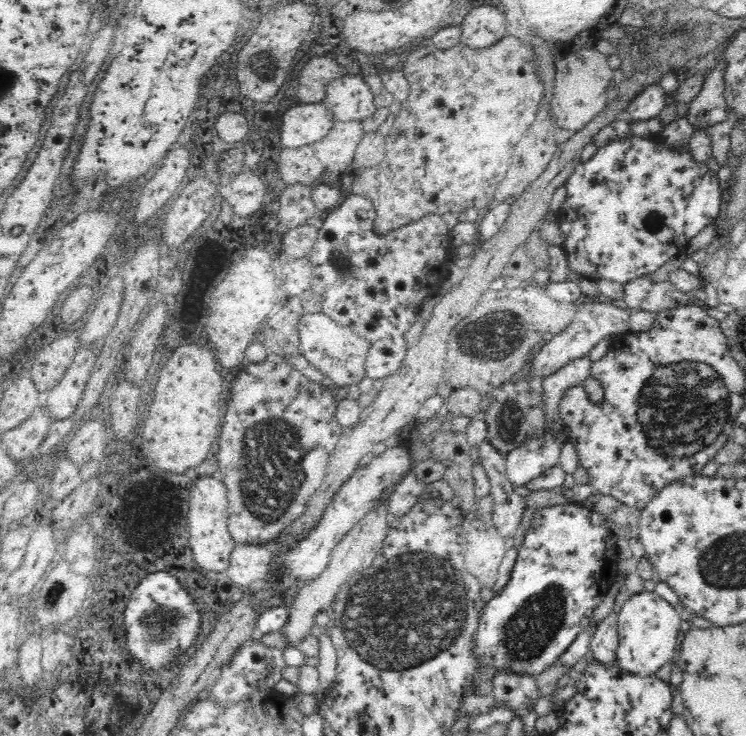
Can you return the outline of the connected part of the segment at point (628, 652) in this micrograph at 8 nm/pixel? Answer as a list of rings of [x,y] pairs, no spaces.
[[[641,591],[631,597],[623,597],[617,607],[618,615],[618,648],[616,648],[616,665],[624,669],[626,673],[636,675],[665,674],[672,654],[680,648],[682,631],[682,612],[672,606],[664,598],[660,597],[655,591]]]

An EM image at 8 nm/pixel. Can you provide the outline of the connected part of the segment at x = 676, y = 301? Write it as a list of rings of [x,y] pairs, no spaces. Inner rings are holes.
[[[670,281],[657,282],[642,300],[641,310],[658,313],[693,303],[707,302],[710,298],[711,293],[705,287],[684,292],[678,290]]]

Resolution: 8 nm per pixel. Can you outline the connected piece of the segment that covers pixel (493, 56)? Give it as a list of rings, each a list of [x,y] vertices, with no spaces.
[[[506,35],[496,44],[483,49],[472,49],[462,42],[454,45],[451,49],[439,49],[428,43],[428,48],[421,47],[408,54],[408,58],[401,65],[401,71],[404,72],[412,92],[408,96],[408,100],[402,102],[400,112],[395,116],[392,130],[382,139],[385,145],[385,157],[373,167],[358,168],[362,174],[358,172],[353,177],[353,181],[350,181],[351,194],[364,196],[372,201],[376,211],[376,232],[385,235],[390,230],[396,230],[404,224],[410,224],[410,222],[429,214],[443,215],[451,220],[458,214],[464,214],[464,210],[478,210],[480,216],[483,216],[486,211],[495,205],[492,196],[498,184],[506,176],[506,170],[512,162],[510,152],[513,152],[512,148],[518,144],[522,134],[536,120],[536,114],[538,114],[538,108],[540,108],[540,102],[542,102],[542,96],[544,96],[544,84],[542,84],[540,76],[536,74],[538,64],[536,64],[534,50],[539,50],[536,43],[525,43],[513,35]]]

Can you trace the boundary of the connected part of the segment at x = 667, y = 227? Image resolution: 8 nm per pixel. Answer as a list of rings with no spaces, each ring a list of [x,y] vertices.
[[[633,135],[630,138],[620,138],[620,140],[614,140],[614,142],[608,142],[606,146],[598,148],[597,152],[589,160],[578,163],[563,185],[567,190],[566,200],[551,216],[557,221],[564,235],[565,241],[562,247],[568,260],[569,268],[574,272],[578,272],[578,274],[582,274],[585,278],[592,278],[595,281],[600,279],[611,280],[620,282],[623,285],[630,282],[630,280],[634,280],[634,278],[640,278],[645,274],[658,270],[666,262],[676,258],[680,252],[684,252],[688,241],[694,238],[700,230],[706,228],[710,223],[720,221],[722,207],[728,194],[728,191],[723,194],[717,175],[712,174],[706,164],[700,164],[692,158],[688,144],[682,146],[682,150],[679,150],[679,148],[672,150],[665,145],[660,136],[650,139]]]

